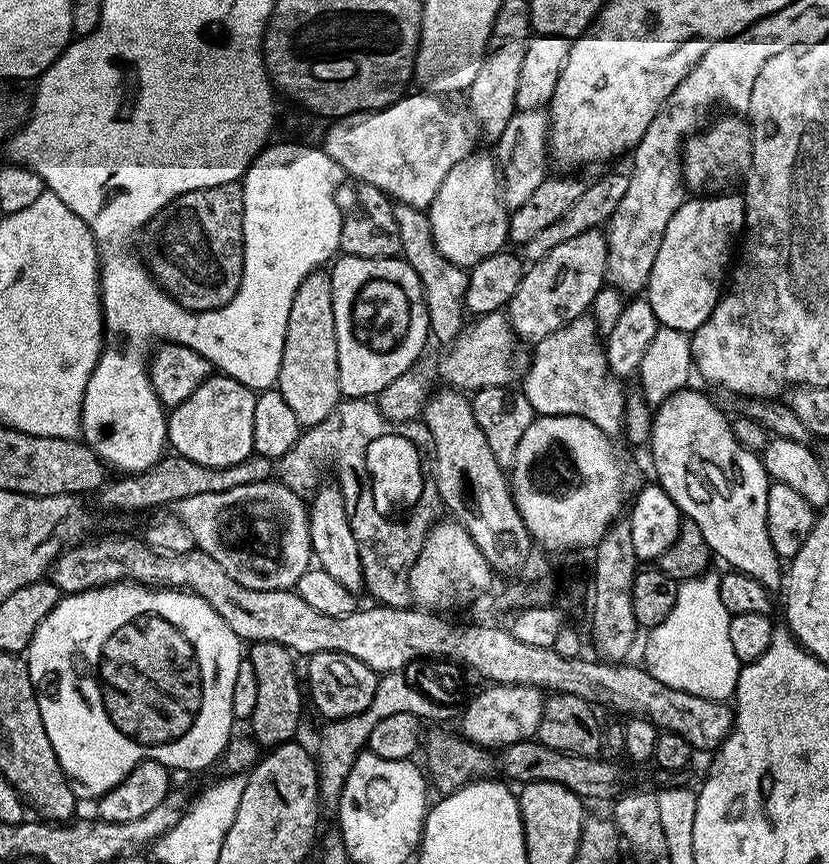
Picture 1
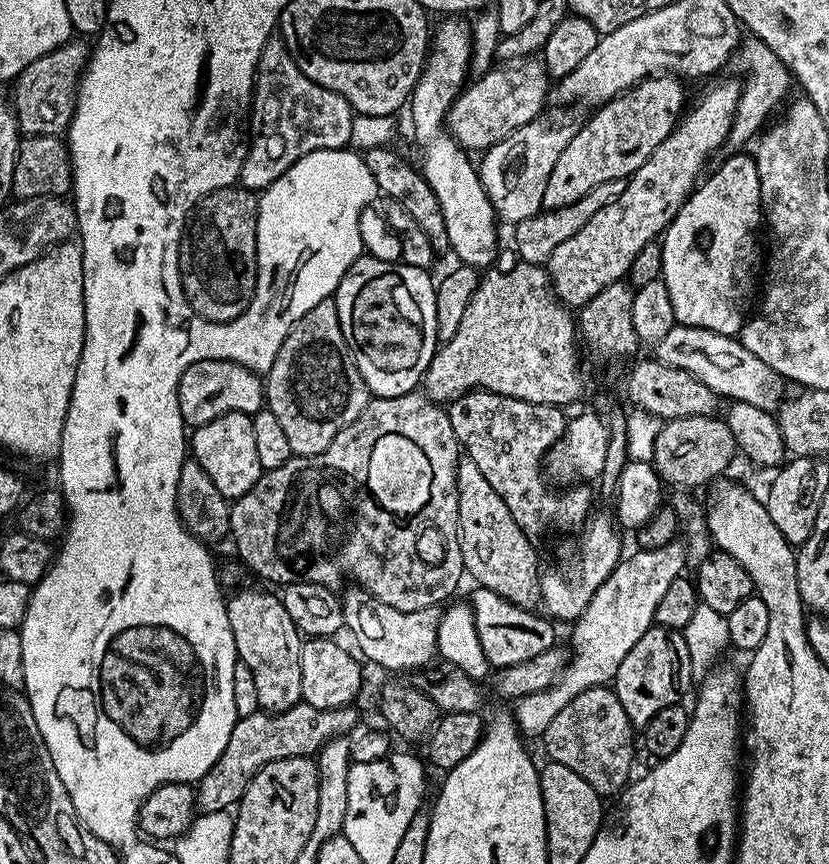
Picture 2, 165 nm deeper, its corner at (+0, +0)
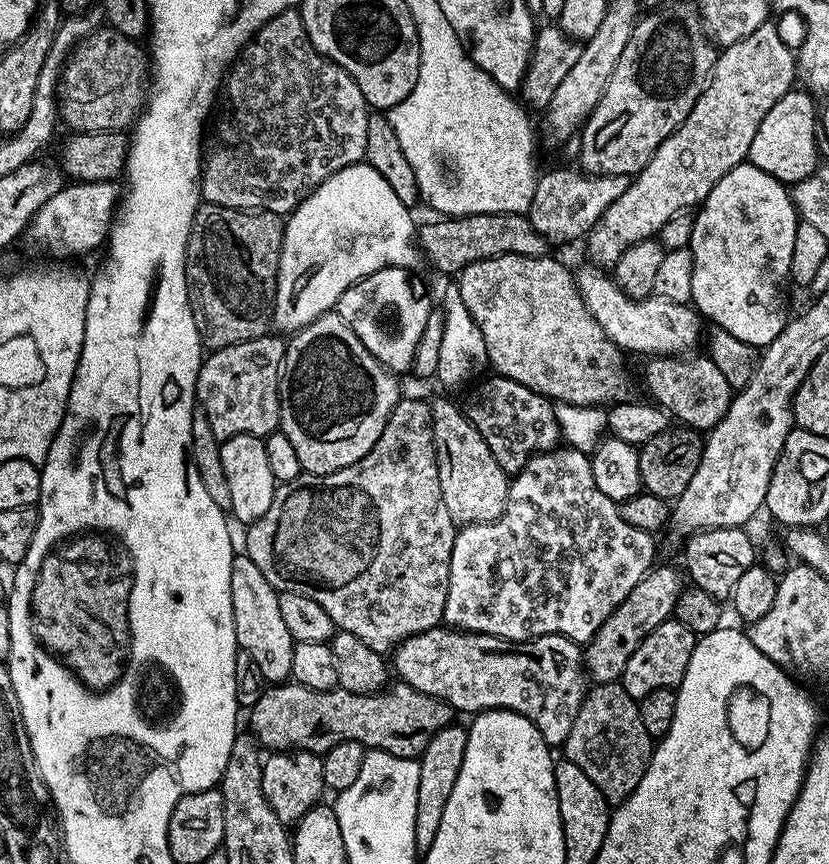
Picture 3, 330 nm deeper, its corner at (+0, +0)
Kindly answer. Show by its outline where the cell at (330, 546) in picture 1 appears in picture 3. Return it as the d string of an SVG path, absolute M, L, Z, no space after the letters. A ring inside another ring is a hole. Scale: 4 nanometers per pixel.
M447 626L439 628L431 628L422 634L414 634L408 640L402 640L394 649L394 657L396 656L396 664L394 660L394 672L396 672L401 681L410 686L414 686L414 690L418 690L422 694L430 694L434 698L438 698L442 702L446 702L457 713L468 712L467 714L475 714L477 712L485 712L488 708L505 708L511 712L522 714L526 718L530 718L530 722L534 722L534 726L538 726L538 734L542 734L542 738L550 746L563 746L566 738L570 734L570 726L574 726L574 718L578 714L578 710L584 701L584 693L588 691L590 684L586 679L584 671L584 662L582 659L581 645L575 640L568 640L564 636L538 636L534 640L503 640L497 636L491 636L485 632L465 632Z

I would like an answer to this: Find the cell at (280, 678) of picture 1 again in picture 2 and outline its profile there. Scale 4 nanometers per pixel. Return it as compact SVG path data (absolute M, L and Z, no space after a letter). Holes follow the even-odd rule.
M244 588L227 597L230 630L234 634L234 646L239 663L250 666L250 674L254 674L254 683L258 689L258 702L265 712L285 712L290 706L302 700L302 666L300 665L300 645L302 634L294 626L290 614L286 614L286 606L279 595L263 592L260 588Z

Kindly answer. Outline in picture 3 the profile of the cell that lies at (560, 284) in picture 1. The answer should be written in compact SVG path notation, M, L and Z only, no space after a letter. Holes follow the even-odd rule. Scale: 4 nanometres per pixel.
M767 22L758 26L754 34L727 45L717 55L712 77L702 90L698 102L694 102L694 110L686 114L686 122L682 122L682 126L674 129L664 139L662 146L654 150L650 162L646 162L646 166L629 183L626 194L622 194L622 198L618 198L618 202L614 202L614 206L610 206L606 214L602 214L600 221L588 233L588 256L593 265L604 270L611 269L618 262L622 250L634 246L634 242L653 239L662 230L662 226L666 226L666 222L674 218L674 214L703 205L704 199L710 194L710 190L714 190L717 182L724 176L733 175L739 169L736 167L748 160L750 142L754 142L754 134L758 134L762 118L770 114L774 102L793 91L795 84L792 83L797 83L798 80L797 53L788 49L787 42L772 24Z

